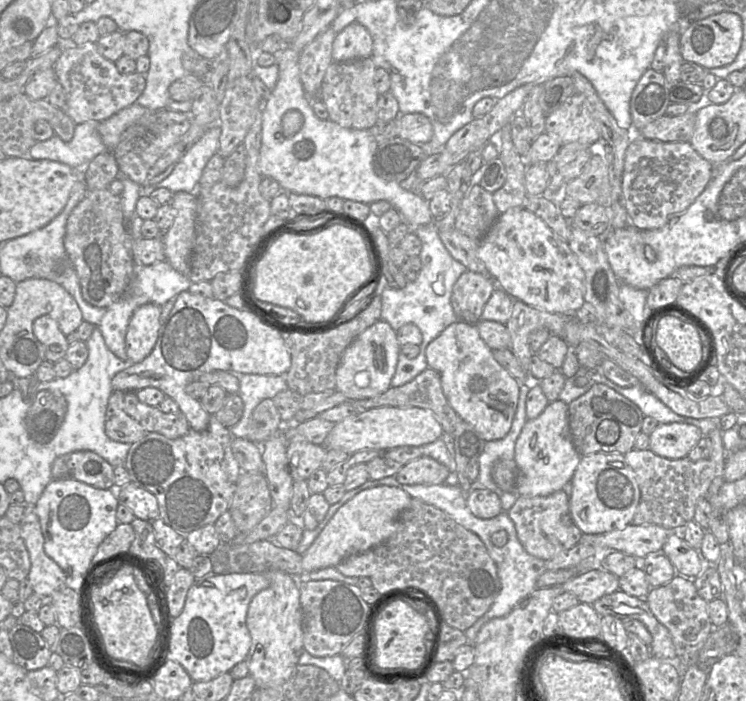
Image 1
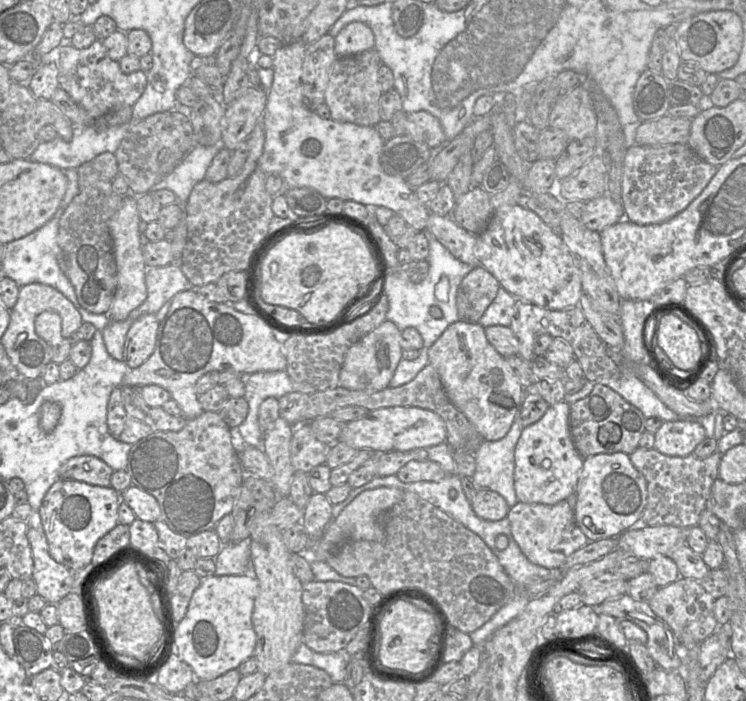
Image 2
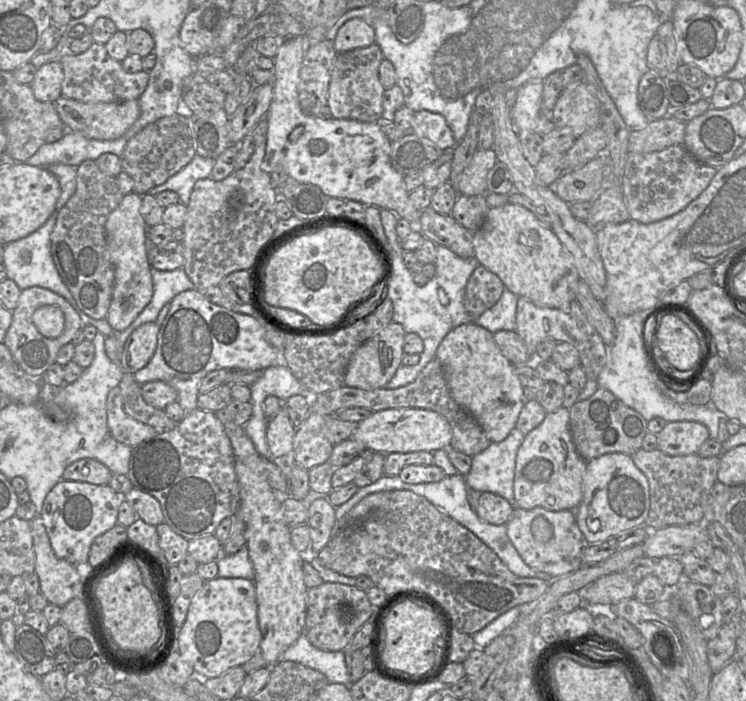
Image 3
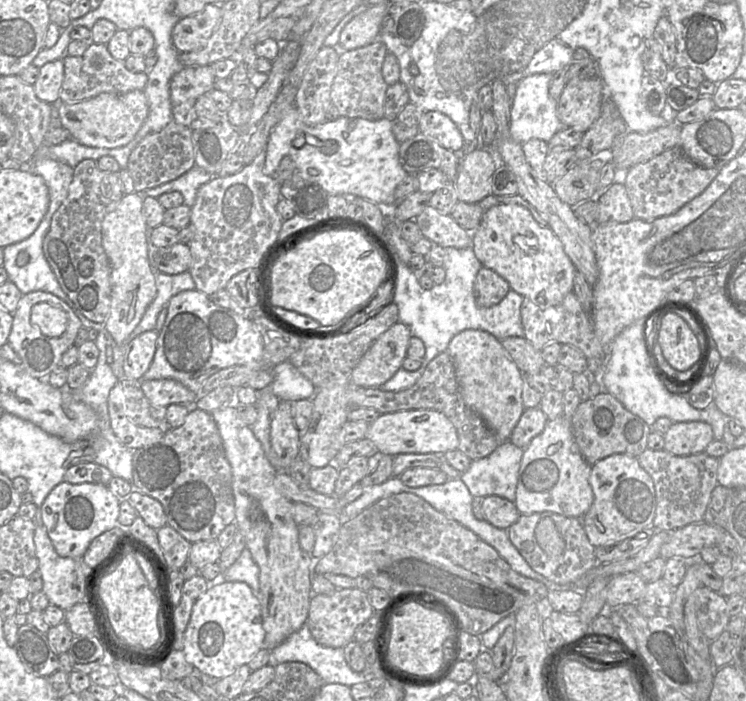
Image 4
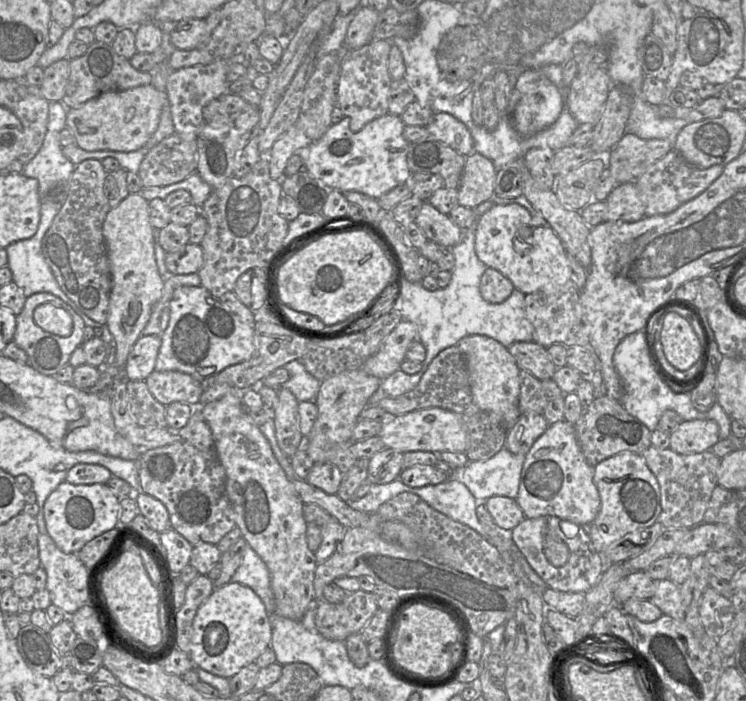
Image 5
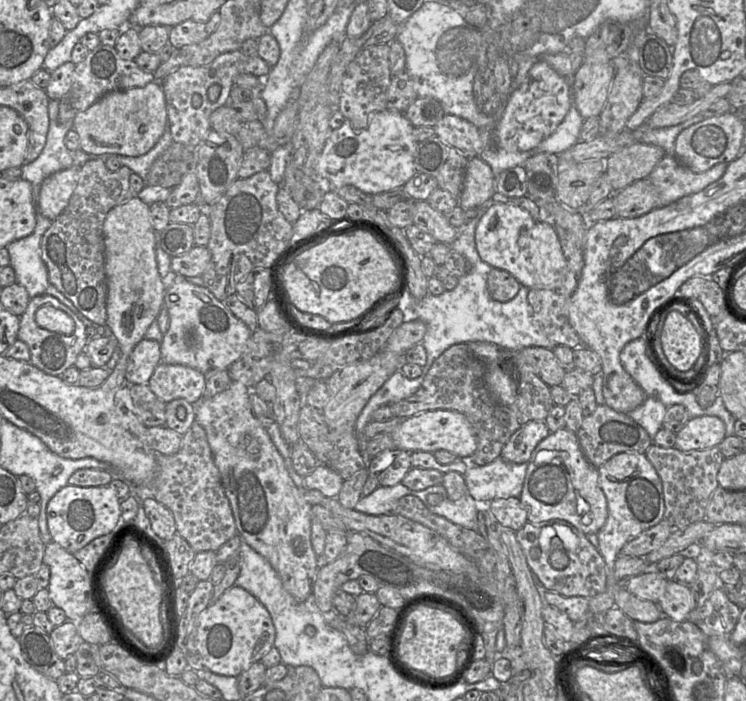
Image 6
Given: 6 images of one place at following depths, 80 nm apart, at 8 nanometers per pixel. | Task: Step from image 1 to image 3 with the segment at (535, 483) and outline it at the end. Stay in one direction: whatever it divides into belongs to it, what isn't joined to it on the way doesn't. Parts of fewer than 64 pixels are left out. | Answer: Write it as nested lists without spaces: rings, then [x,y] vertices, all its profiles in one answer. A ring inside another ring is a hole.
[[[561,406],[547,413],[543,422],[525,435],[518,450],[514,476],[516,506],[525,510],[535,507],[550,511],[575,510],[583,497],[586,464],[571,437],[570,410]]]

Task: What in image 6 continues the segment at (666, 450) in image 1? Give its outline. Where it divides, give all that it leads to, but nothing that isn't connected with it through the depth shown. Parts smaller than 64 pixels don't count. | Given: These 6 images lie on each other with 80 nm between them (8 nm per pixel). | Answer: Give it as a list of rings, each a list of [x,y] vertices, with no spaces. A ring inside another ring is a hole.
[[[716,416],[692,417],[676,433],[675,448],[683,452],[711,449],[726,437],[724,422]]]

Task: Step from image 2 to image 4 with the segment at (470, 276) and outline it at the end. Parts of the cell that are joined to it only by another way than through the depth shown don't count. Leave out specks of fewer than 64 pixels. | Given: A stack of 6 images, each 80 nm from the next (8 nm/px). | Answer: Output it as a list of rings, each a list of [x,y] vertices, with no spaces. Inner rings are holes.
[[[482,267],[474,282],[473,295],[479,307],[488,308],[500,303],[510,290],[503,277],[491,269]]]

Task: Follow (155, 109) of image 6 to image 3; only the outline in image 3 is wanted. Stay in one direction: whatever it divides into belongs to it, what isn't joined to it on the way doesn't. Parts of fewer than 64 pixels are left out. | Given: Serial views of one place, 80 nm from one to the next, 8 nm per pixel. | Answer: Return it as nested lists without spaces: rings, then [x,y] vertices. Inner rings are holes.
[[[60,96],[54,104],[67,131],[77,132],[86,138],[101,141],[120,138],[140,116],[140,107],[136,99],[109,103],[84,103]]]

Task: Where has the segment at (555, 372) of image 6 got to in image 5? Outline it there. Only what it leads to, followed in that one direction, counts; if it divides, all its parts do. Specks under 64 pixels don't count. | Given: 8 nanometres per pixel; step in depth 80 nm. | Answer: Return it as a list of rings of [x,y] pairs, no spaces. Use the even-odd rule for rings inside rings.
[[[516,342],[508,351],[521,370],[526,370],[539,380],[552,379],[557,367],[552,362],[547,348],[536,342]]]

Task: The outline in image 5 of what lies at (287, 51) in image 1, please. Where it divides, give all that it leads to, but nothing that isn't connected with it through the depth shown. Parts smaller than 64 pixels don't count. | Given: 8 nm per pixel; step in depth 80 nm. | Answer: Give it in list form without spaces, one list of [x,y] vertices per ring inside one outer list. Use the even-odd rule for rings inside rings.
[[[387,113],[369,121],[361,130],[352,132],[350,118],[344,117],[338,124],[331,125],[319,140],[313,141],[294,125],[278,138],[268,153],[270,177],[281,180],[288,159],[295,154],[301,157],[303,169],[329,190],[339,190],[343,193],[355,191],[379,200],[396,186],[409,182],[412,175],[407,164],[409,142],[403,137],[404,126],[400,116]]]

